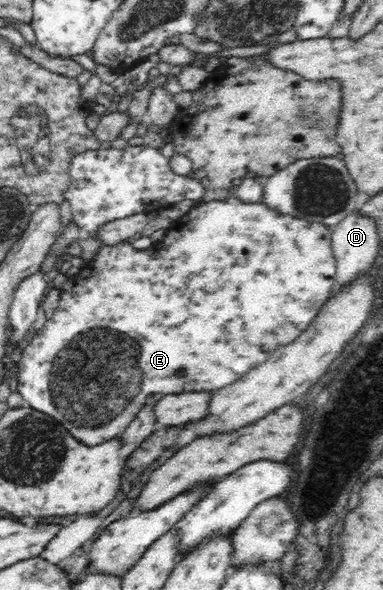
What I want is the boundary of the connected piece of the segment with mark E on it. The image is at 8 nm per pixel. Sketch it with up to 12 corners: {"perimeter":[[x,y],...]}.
{"perimeter":[[235,195],[103,244],[16,390],[93,447],[311,325],[332,228]]}

